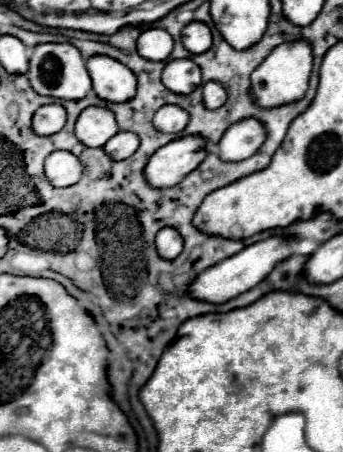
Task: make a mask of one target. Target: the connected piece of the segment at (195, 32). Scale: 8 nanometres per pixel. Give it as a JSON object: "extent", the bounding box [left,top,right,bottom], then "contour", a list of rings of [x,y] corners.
{"extent":[182,21,212,55],"contour":[[[192,21],[182,29],[182,43],[190,53],[198,55],[198,53],[204,53],[206,49],[210,49],[212,33],[206,23]]]}

